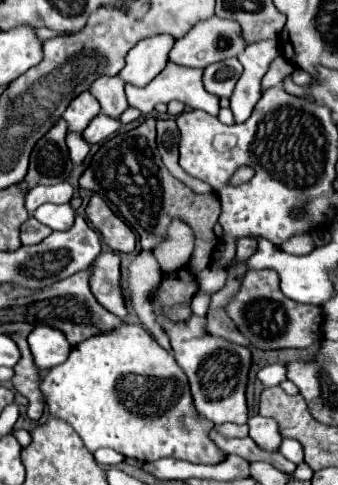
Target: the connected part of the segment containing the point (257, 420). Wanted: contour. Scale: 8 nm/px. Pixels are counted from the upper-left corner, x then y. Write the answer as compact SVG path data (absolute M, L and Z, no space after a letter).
M254 415L248 419L248 427L250 427L250 437L252 441L266 453L274 453L278 451L280 443L282 443L282 437L278 433L278 427L276 427L276 421L268 419L268 417L260 417L260 415Z

